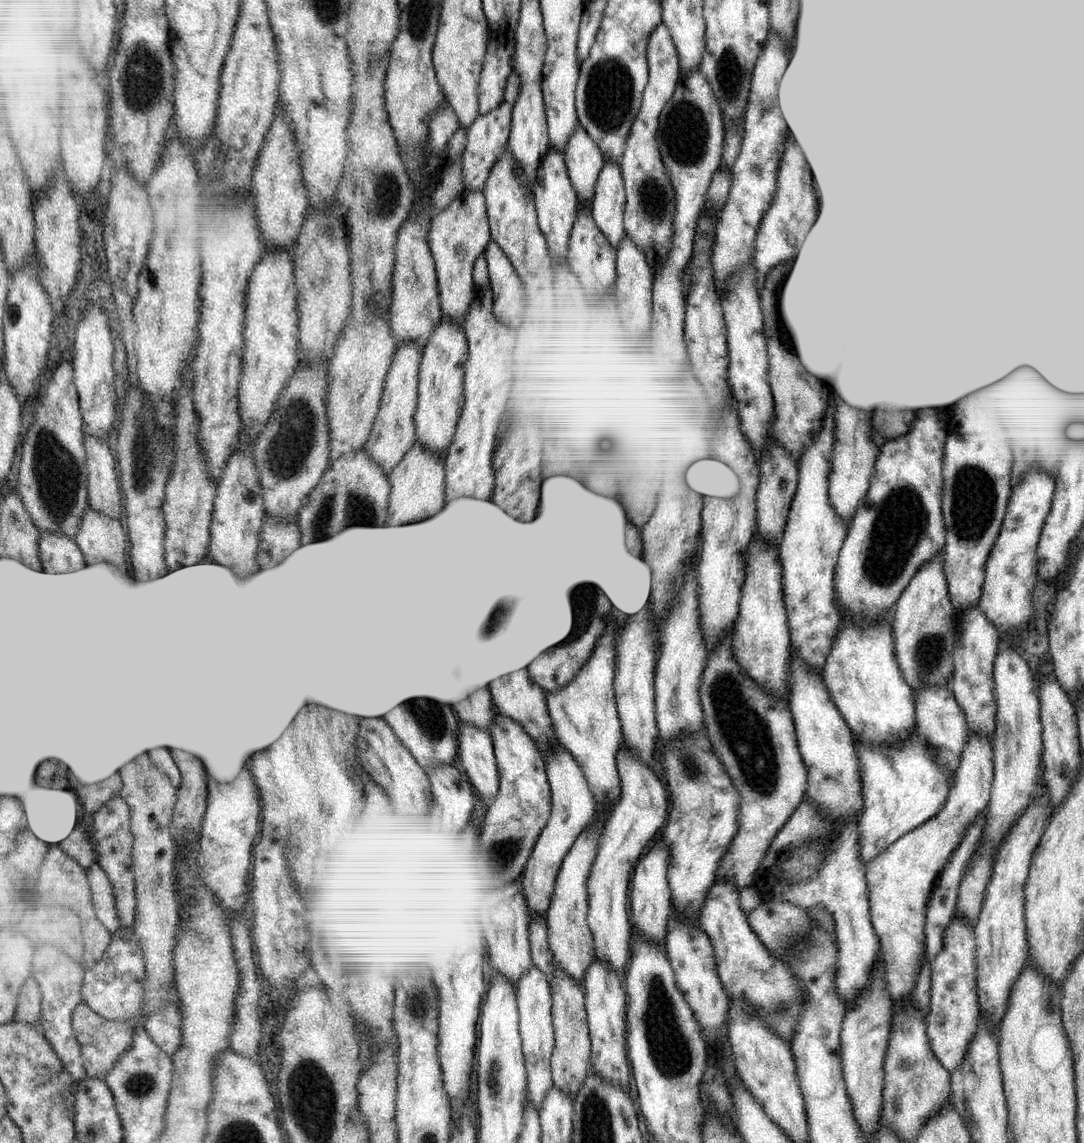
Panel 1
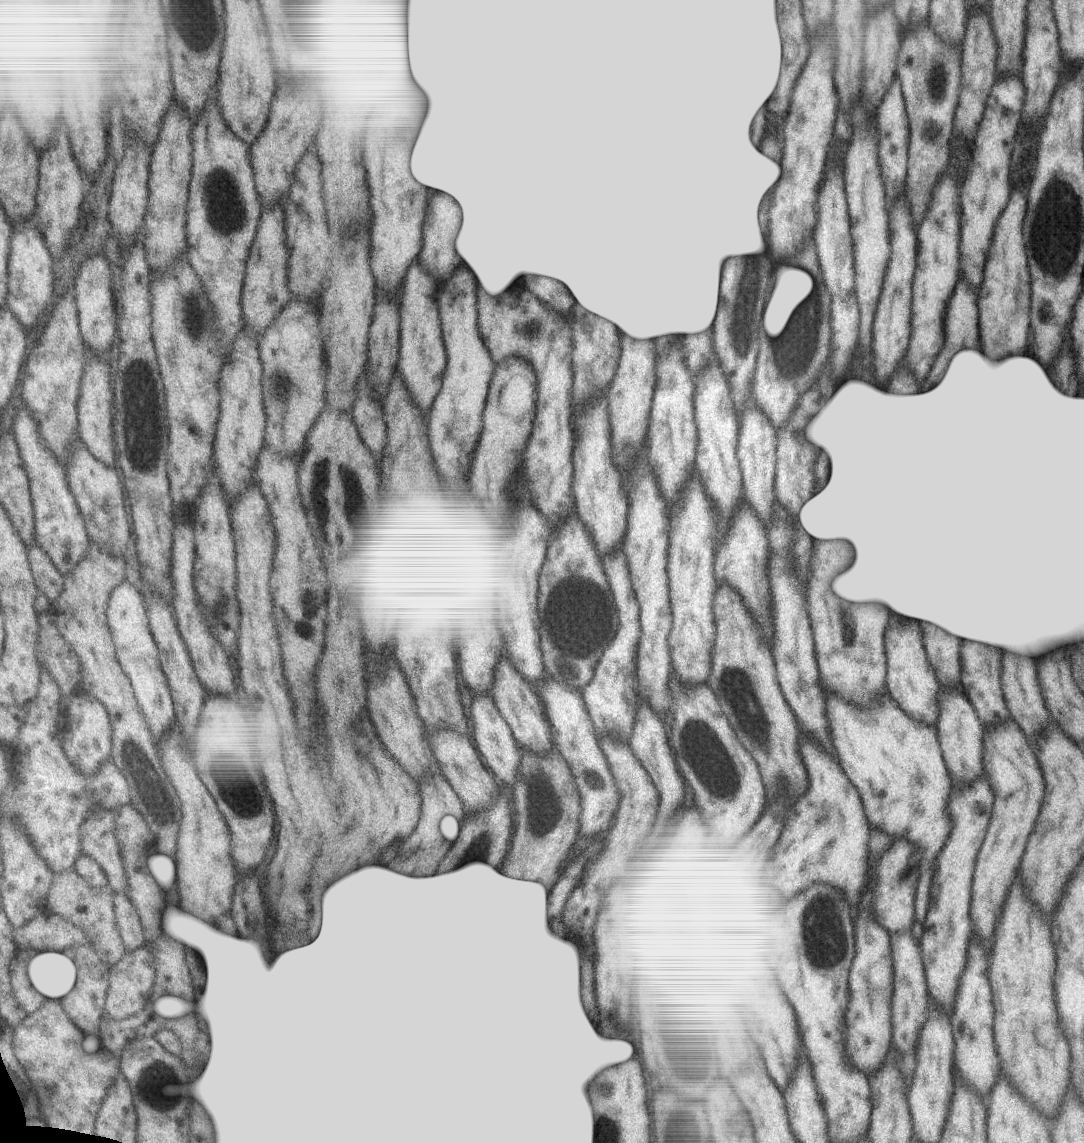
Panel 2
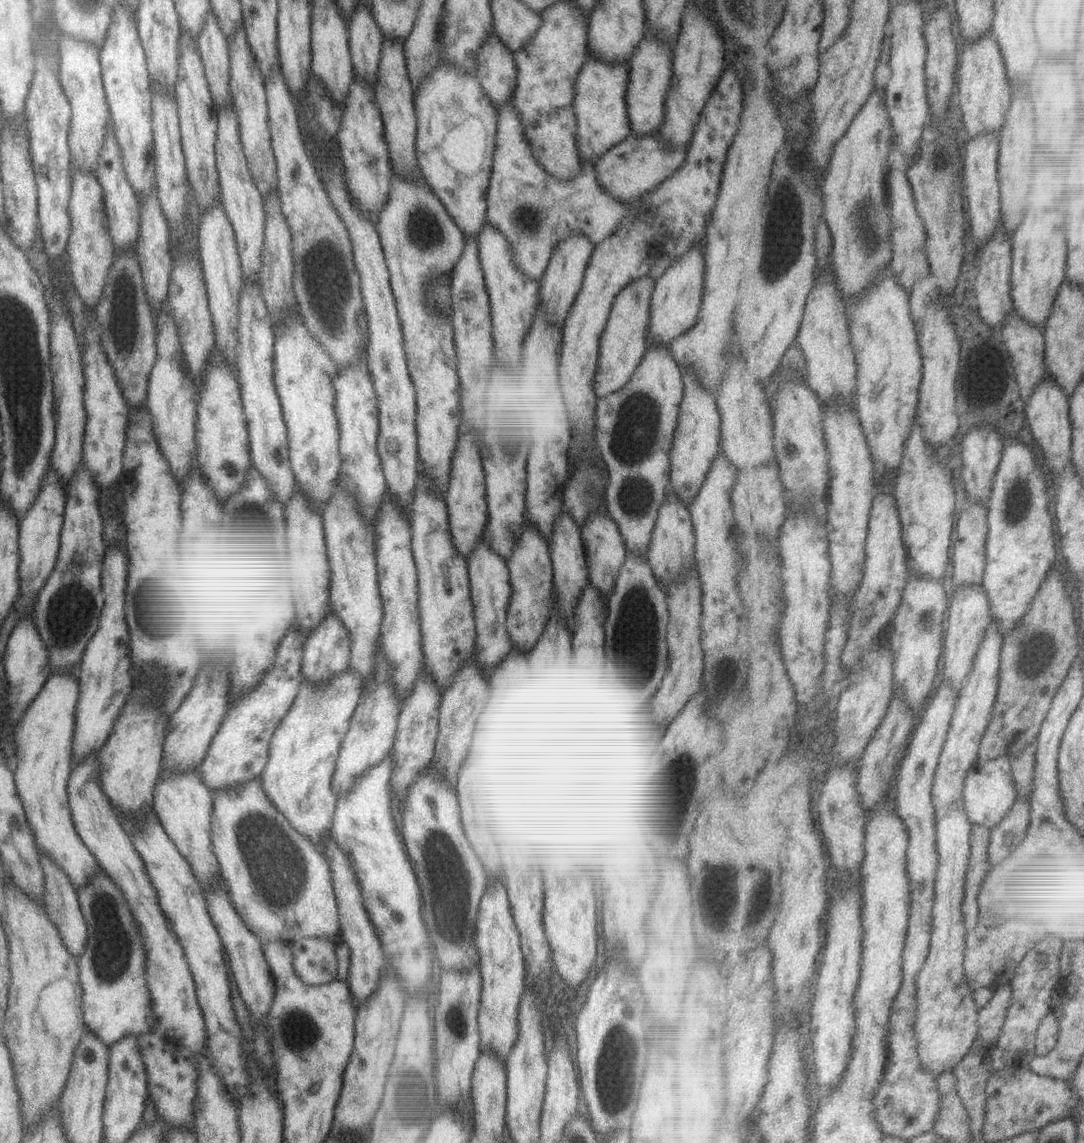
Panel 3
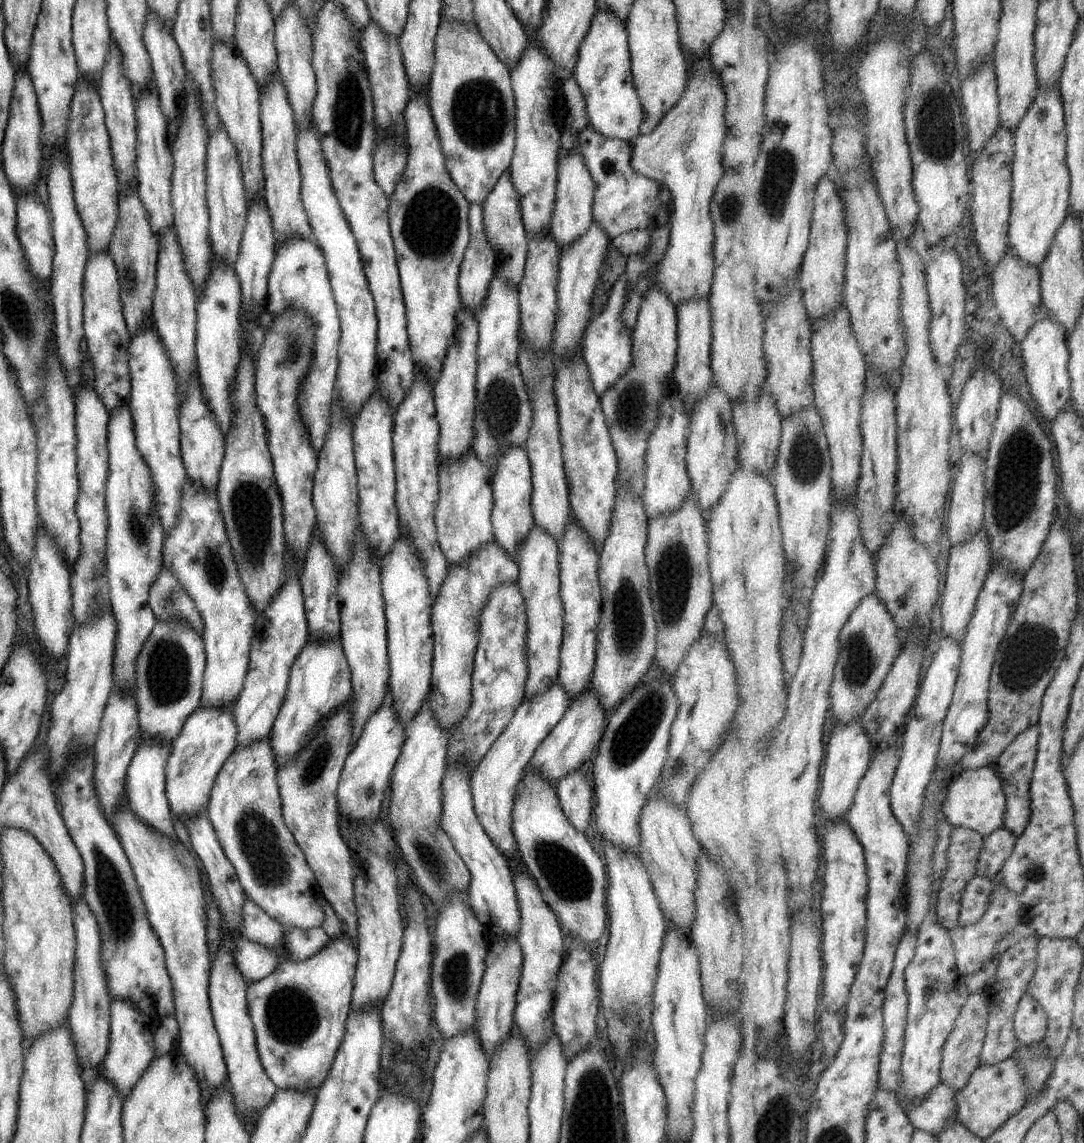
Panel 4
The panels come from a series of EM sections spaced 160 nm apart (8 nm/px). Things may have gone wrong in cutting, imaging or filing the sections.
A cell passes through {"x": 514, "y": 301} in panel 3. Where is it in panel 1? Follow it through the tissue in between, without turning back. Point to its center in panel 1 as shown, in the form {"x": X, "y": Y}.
{"x": 583, "y": 160}

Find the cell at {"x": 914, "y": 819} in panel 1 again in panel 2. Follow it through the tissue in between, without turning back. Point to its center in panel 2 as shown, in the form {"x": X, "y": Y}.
{"x": 896, "y": 764}

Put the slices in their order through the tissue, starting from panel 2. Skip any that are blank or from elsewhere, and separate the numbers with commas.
2, 1, 4, 3

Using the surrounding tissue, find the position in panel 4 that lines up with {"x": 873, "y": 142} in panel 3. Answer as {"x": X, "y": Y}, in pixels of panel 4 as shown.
{"x": 864, "y": 126}

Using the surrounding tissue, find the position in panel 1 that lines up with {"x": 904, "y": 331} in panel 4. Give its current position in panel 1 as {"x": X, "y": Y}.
{"x": 181, "y": 346}

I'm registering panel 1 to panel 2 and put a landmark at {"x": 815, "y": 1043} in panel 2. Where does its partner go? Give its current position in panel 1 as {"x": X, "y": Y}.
{"x": 806, "y": 1042}

